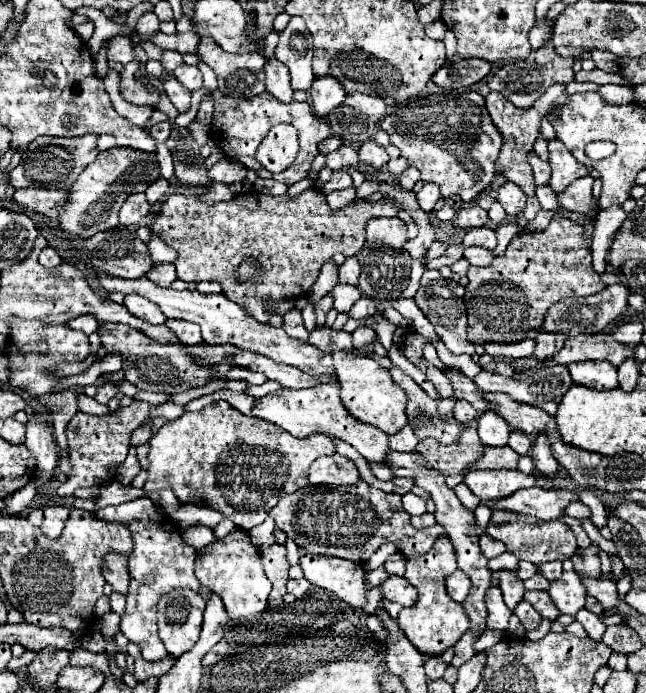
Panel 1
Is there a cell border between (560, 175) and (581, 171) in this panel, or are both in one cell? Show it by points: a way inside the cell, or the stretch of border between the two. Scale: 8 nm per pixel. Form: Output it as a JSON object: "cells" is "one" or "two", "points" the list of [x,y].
{"cells":"one","points":[[570,175]]}

